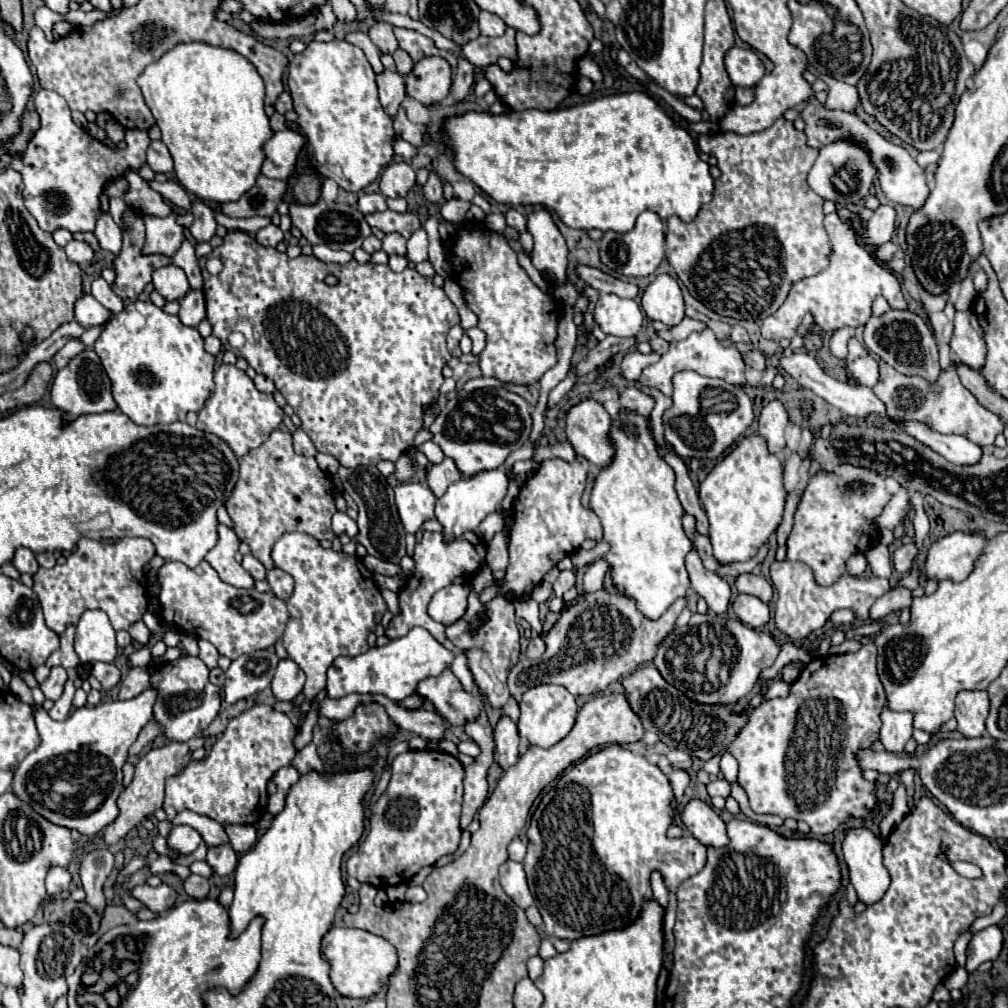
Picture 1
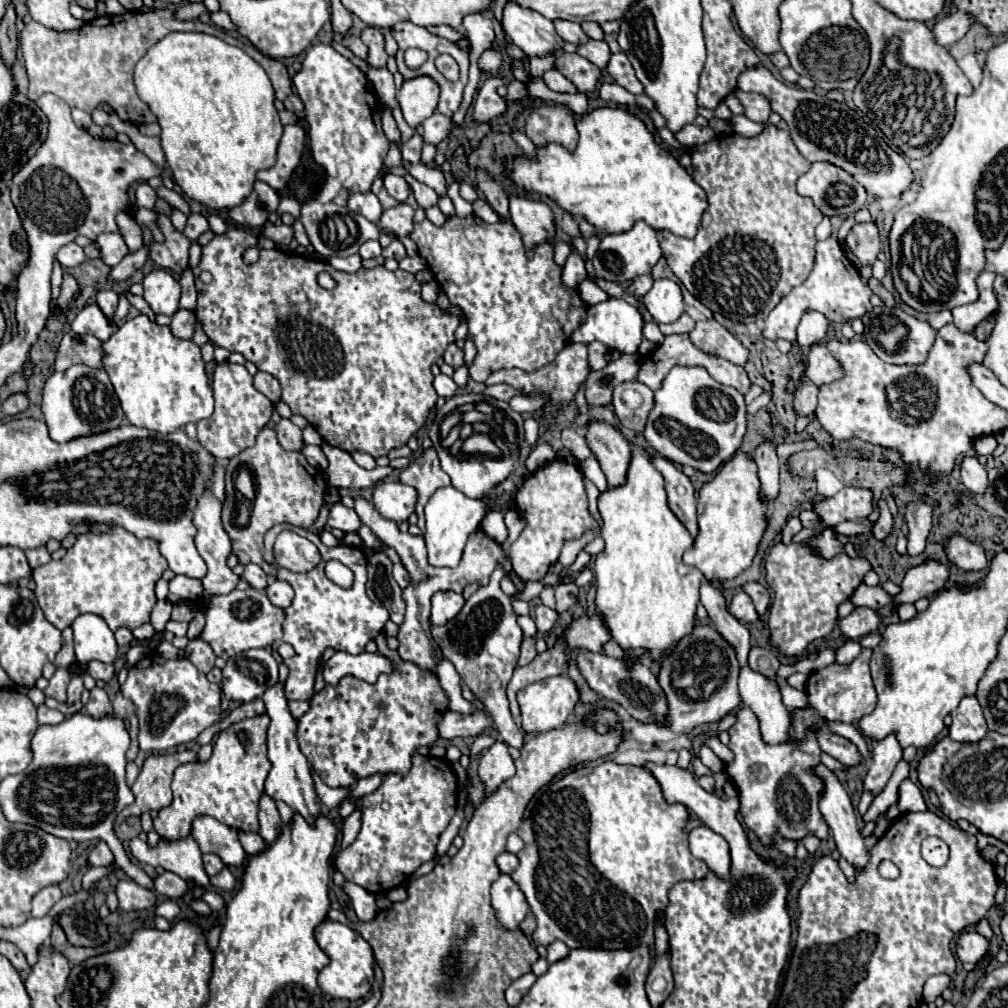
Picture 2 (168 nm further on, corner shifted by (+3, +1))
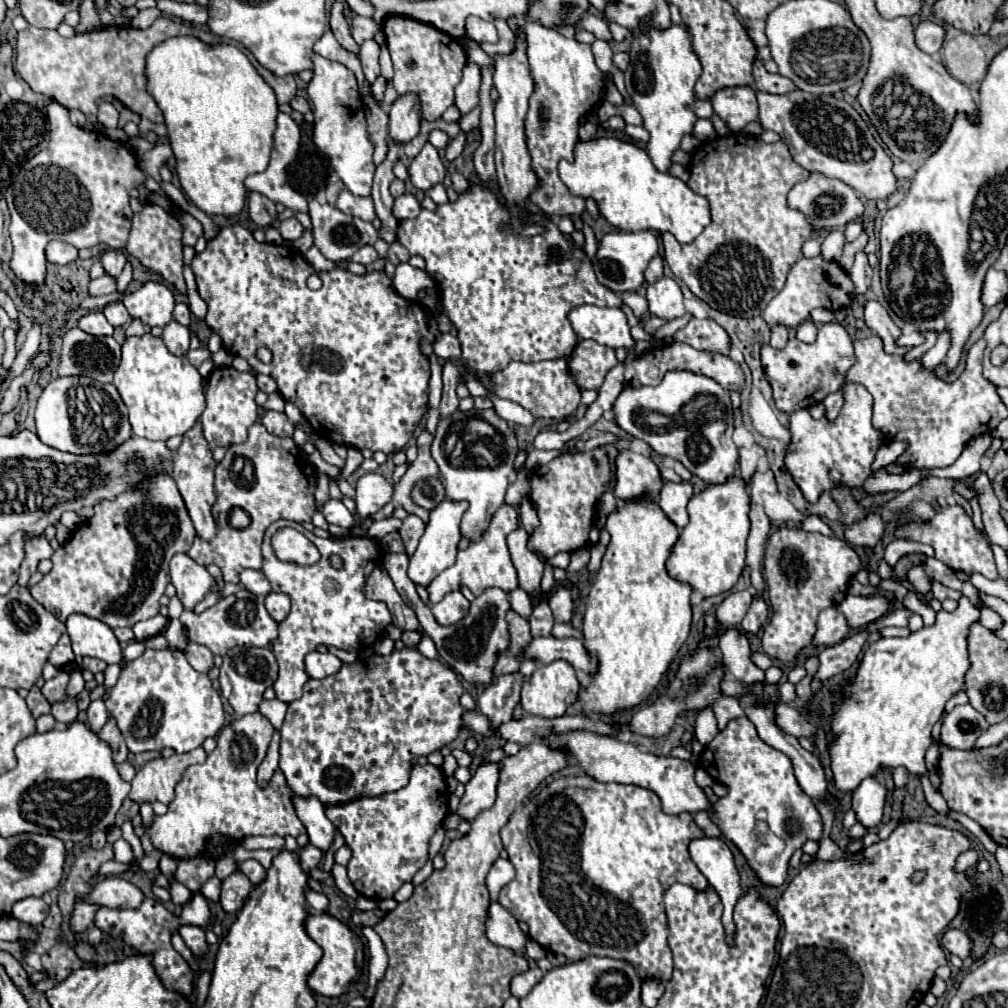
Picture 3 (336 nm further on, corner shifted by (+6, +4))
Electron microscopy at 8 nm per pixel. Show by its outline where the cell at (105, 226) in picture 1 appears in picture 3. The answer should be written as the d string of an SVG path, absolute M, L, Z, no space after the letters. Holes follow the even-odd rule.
M105 251L103 255L101 255L101 263L103 263L103 269L105 269L105 273L107 275L111 275L111 277L119 277L121 275L121 271L123 271L123 267L125 267L125 255L121 253L121 251Z

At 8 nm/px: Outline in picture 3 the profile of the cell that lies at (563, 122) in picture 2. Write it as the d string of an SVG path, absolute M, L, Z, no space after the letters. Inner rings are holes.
M521 17L507 19L511 27L525 27L527 57L535 79L535 93L529 99L525 117L525 139L531 155L531 171L537 177L537 187L531 191L529 201L547 215L581 215L585 199L571 195L567 185L557 177L557 163L561 159L575 159L575 145L579 141L579 119L589 115L603 99L603 73L597 69L591 45L577 39L567 39L557 31L549 31L539 23L525 23Z

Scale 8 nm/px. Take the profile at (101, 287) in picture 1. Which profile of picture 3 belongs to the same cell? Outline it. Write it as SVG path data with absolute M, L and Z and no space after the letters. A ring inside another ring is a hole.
M115 301L115 303L107 305L107 307L103 309L103 315L107 317L107 321L109 321L113 327L121 327L121 325L125 325L125 323L129 321L129 313L127 313L127 309L125 309L125 305L123 305L121 301Z

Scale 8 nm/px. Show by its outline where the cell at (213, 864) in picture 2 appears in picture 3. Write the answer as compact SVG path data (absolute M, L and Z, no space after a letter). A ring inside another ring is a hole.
M197 857L197 859L181 859L177 865L177 875L181 883L189 891L199 891L201 885L213 877L215 873L215 863L207 857Z

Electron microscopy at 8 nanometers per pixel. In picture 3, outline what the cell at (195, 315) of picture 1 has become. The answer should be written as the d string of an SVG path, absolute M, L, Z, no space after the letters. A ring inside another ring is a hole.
M171 321L163 327L161 339L173 355L185 355L189 349L189 327L183 327L177 321Z

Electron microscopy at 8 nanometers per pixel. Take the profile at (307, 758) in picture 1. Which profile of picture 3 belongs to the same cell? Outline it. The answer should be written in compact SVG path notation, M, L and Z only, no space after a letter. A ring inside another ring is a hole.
M427 763L415 765L409 785L399 791L327 807L327 817L341 831L345 843L353 851L353 857L347 863L347 873L357 893L373 901L391 899L405 881L413 879L427 861L429 839L447 815L447 799L449 791L441 769Z

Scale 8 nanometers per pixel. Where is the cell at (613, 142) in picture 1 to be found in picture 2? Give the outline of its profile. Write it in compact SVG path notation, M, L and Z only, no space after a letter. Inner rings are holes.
M624 106L596 108L576 120L576 130L580 134L580 140L574 152L570 152L562 144L548 142L536 148L536 158L528 158L524 154L502 158L504 176L512 180L518 190L524 190L528 194L534 192L548 196L568 214L588 220L598 232L606 232L606 234L624 232L630 230L636 220L644 220L654 230L666 228L684 238L692 238L696 234L700 216L708 206L706 192L680 166L678 158L674 158L666 148L662 148L654 140L654 134L650 134L650 130L646 128L644 120L638 114L626 110Z

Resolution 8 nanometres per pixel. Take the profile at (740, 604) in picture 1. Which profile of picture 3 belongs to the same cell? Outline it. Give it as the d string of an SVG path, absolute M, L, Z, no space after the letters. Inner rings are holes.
M737 591L727 595L723 603L717 607L717 621L723 627L737 627L743 621L751 601L753 601L753 595L749 591Z

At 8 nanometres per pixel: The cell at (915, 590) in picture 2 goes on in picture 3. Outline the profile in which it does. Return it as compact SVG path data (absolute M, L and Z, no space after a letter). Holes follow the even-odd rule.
M847 595L839 607L841 607L849 627L857 631L859 627L865 627L867 623L877 621L885 613L889 613L891 601L887 601L881 595L873 595L873 597L853 597L853 595Z

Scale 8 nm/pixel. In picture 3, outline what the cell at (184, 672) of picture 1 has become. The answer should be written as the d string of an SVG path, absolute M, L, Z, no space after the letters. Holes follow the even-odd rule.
M145 649L145 653L139 659L135 659L121 671L119 681L113 687L111 697L105 701L105 705L109 715L117 721L117 727L125 737L127 749L131 753L161 751L165 747L173 749L175 753L189 753L191 749L201 747L207 737L215 737L225 723L223 703L219 693L213 689L211 679L205 673L195 671L185 659L185 653L179 649Z

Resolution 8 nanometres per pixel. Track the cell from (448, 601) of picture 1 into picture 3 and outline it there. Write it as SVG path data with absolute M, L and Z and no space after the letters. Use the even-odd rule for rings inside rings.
M451 591L449 595L443 597L443 601L431 605L431 611L439 625L455 625L465 617L465 613L469 611L469 605L471 603L463 597L461 591Z

